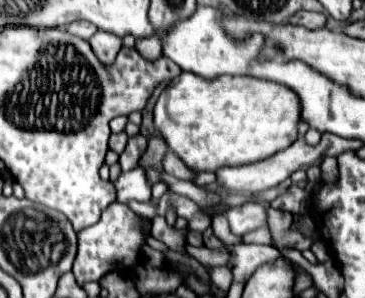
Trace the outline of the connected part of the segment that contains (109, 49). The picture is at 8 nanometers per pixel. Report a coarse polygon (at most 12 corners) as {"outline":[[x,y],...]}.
{"outline":[[97,32],[89,40],[95,56],[107,66],[121,50],[121,38]]}

